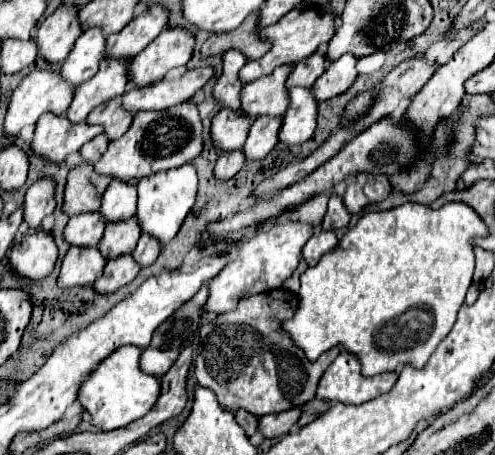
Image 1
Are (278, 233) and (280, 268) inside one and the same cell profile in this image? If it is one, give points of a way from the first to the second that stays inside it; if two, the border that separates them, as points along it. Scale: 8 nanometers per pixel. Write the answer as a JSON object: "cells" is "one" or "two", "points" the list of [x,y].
{"cells":"one","points":[[271,247]]}

